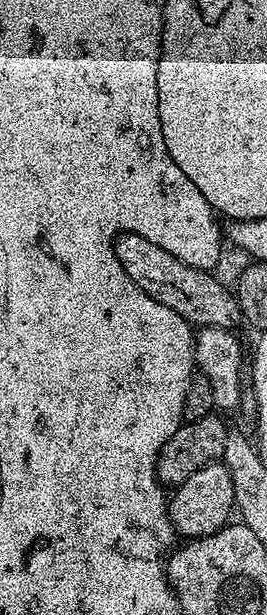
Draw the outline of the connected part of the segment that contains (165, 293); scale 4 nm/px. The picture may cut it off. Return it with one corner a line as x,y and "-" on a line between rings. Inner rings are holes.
125,232
115,237
115,253
132,282
145,294
149,294
161,306
169,306
185,318
187,323
200,328
230,328
240,323
239,300
234,291
226,288
210,271
202,268
190,268
185,262
173,258
169,250
161,250
153,242
135,232

